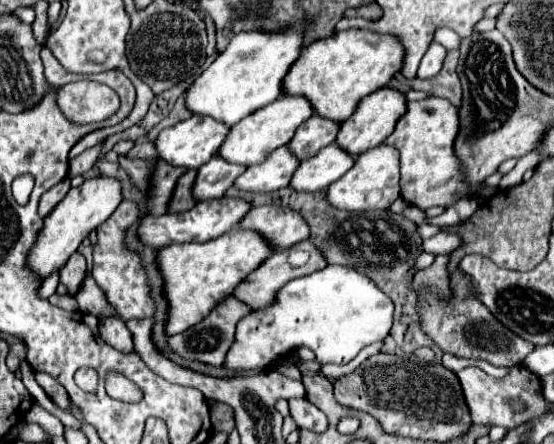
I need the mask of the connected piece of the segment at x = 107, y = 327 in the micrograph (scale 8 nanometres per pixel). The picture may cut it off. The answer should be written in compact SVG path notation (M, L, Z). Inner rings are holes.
M104 319L100 321L100 335L106 343L110 343L112 347L120 349L120 351L132 351L132 337L130 331L126 329L124 323L118 323L114 319Z

